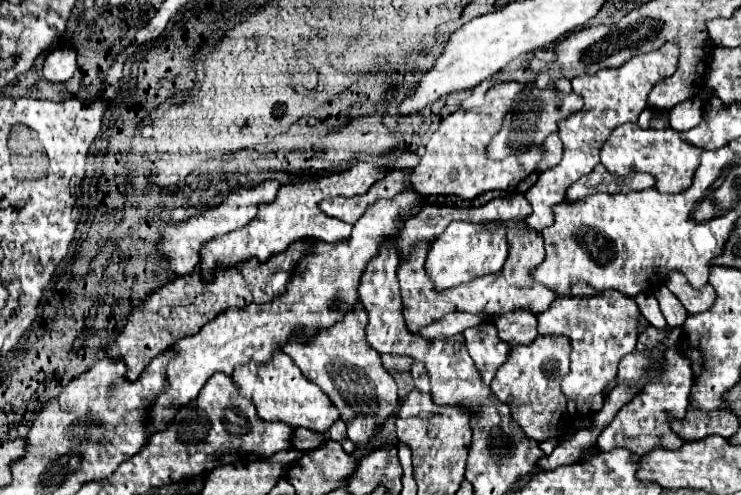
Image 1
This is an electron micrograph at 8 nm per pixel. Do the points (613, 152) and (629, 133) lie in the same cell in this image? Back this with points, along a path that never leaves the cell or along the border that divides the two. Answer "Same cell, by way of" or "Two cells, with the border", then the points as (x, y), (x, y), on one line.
Same cell, by way of (623, 158)

